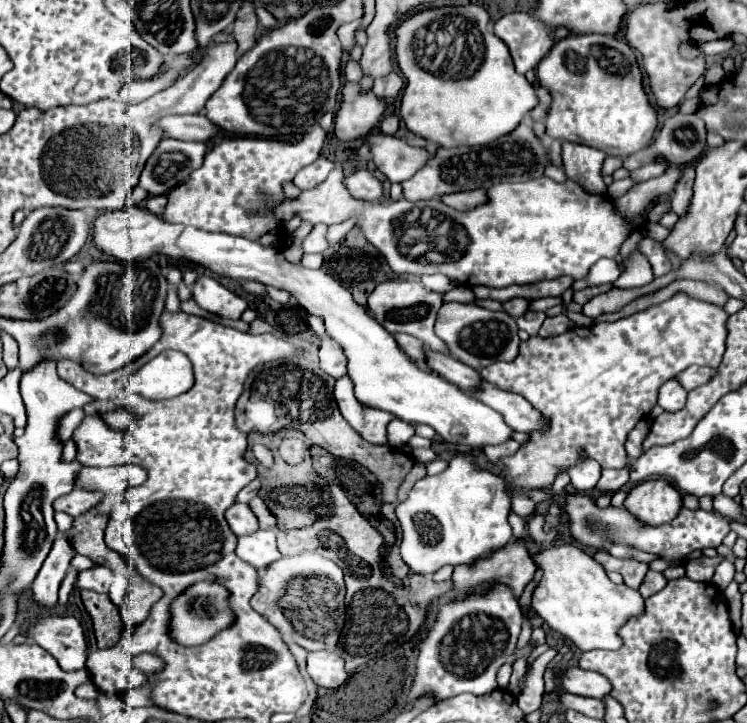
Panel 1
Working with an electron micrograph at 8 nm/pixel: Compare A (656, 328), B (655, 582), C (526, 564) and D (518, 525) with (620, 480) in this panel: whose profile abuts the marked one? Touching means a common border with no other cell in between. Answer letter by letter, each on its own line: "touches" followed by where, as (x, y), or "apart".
A: touches (616, 468)
B: apart
C: apart
D: apart

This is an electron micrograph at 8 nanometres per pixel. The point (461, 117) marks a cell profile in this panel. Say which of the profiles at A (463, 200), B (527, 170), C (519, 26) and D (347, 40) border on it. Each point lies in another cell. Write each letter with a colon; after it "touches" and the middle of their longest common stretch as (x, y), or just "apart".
A: apart
B: touches (482, 144)
C: touches (508, 50)
D: apart

